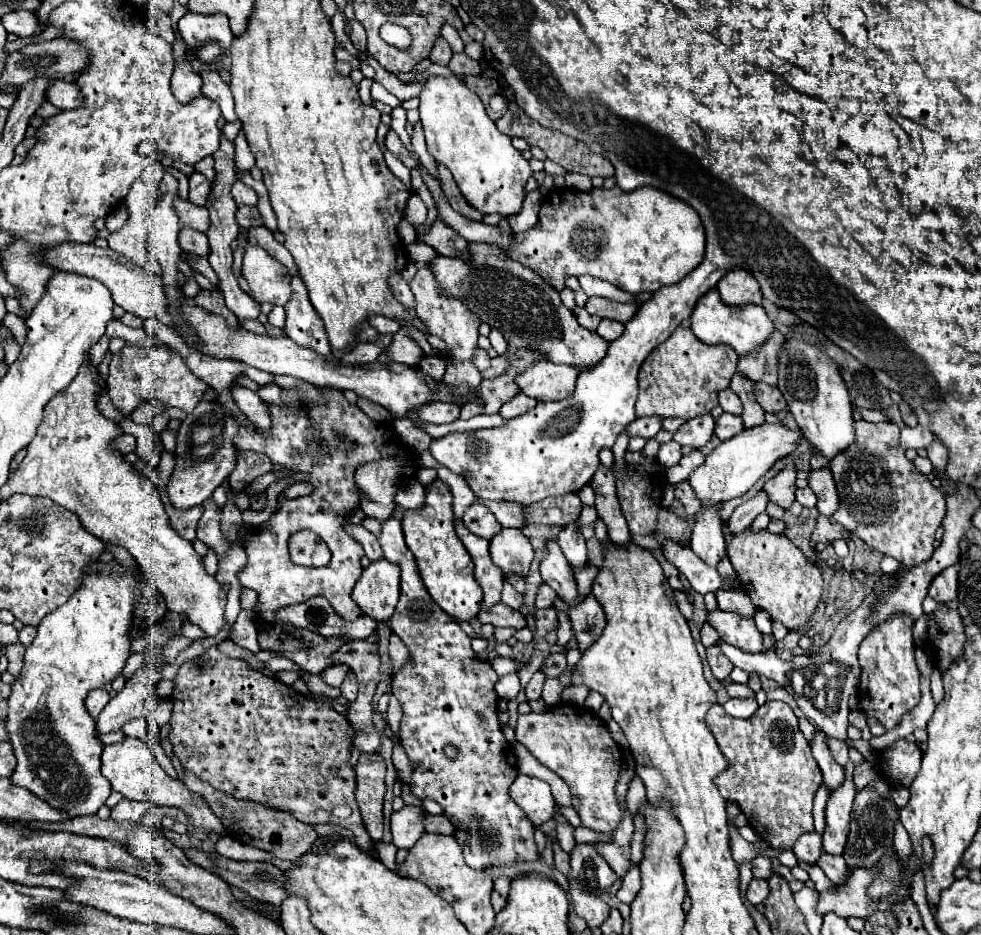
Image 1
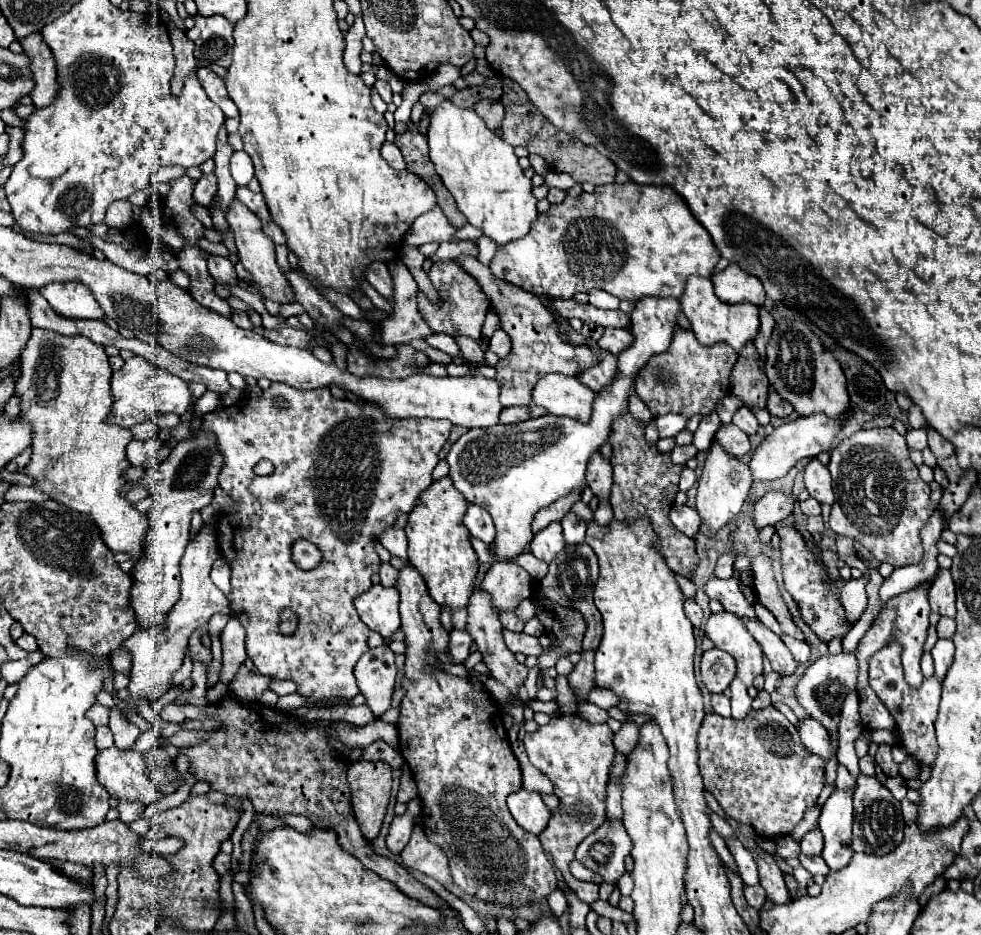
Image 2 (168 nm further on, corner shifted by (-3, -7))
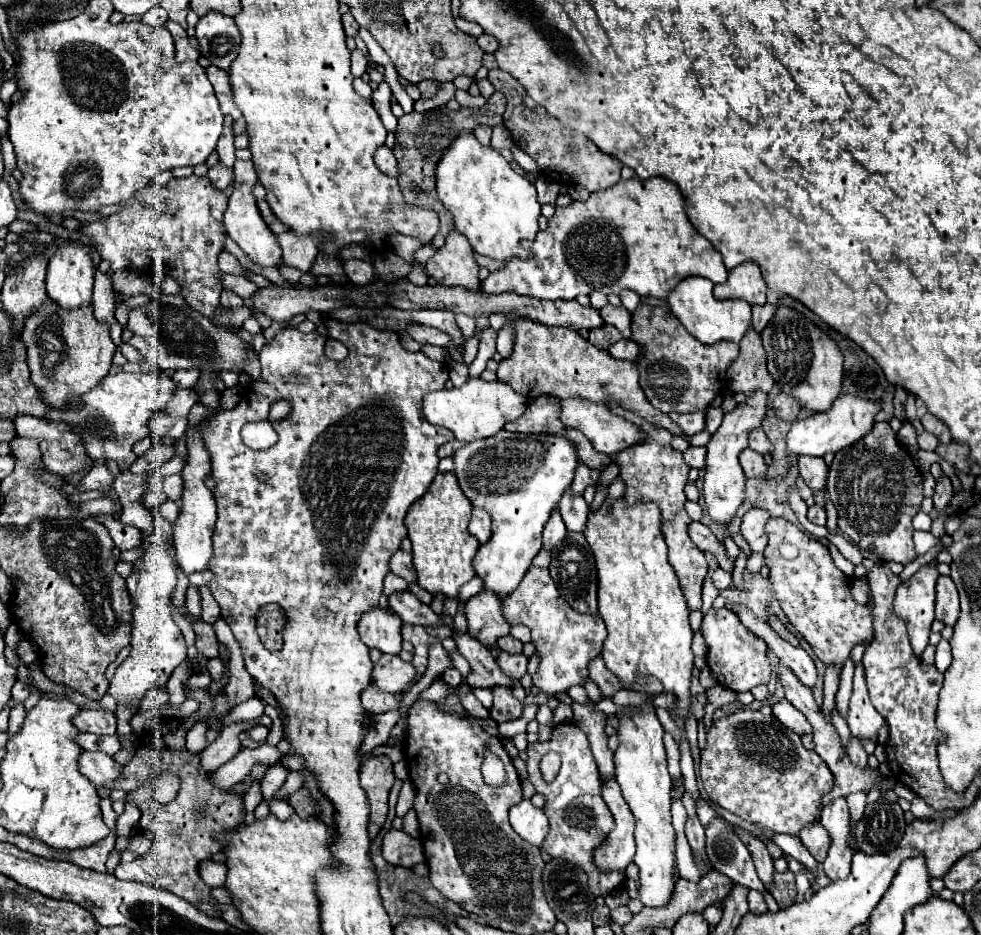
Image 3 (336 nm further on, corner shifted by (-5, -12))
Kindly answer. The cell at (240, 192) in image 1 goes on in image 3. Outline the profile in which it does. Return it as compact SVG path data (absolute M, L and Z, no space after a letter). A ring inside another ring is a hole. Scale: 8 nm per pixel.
M258 200L258 210L260 210L260 214L262 214L262 218L264 218L264 222L268 224L268 228L274 232L274 234L282 234L282 232L286 232L288 228L272 214L272 210L270 210L270 206L266 204L266 200Z

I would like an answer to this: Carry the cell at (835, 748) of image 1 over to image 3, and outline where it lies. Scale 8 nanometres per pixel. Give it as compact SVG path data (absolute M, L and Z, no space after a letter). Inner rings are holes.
M852 792L850 796L846 796L848 800L848 808L850 808L850 816L852 816L852 826L862 818L864 808L866 808L866 792Z

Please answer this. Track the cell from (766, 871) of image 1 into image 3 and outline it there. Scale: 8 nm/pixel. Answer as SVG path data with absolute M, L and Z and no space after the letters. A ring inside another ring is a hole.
M714 820L706 828L706 852L712 866L732 882L758 892L766 892L766 888L762 888L762 882L758 880L748 848L722 820Z

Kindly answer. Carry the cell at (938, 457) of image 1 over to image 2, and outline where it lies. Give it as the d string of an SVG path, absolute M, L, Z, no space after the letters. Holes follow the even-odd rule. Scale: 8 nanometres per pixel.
M926 427L926 431L928 431L928 447L932 449L932 453L934 453L938 459L940 459L940 457L950 457L950 455L954 455L952 443L946 441L936 429Z

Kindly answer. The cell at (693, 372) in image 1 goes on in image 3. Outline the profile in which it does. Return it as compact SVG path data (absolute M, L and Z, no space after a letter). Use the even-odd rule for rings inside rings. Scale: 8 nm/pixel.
M640 304L638 312L632 314L632 338L644 346L644 356L638 360L640 386L646 398L650 400L650 404L662 412L688 414L688 412L706 410L708 404L726 390L726 370L738 358L738 344L718 342L704 346L690 332L686 332L686 328L678 322L676 316L672 316L664 308L652 308L646 304Z

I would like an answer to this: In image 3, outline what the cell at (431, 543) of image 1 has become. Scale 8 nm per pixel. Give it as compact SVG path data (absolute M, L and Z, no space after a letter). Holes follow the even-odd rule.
M438 472L428 492L410 506L404 518L404 524L408 528L408 538L412 540L412 554L414 554L418 584L424 590L428 590L432 596L442 594L446 598L458 598L460 588L476 576L472 560L480 544L468 532L470 510L472 510L472 504L460 492L454 472L446 472L446 474Z

